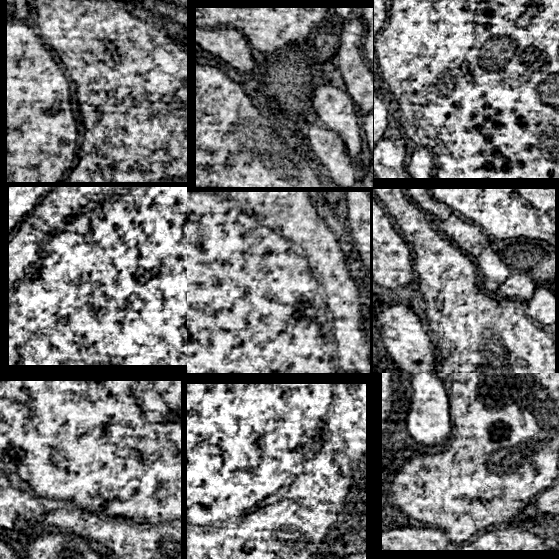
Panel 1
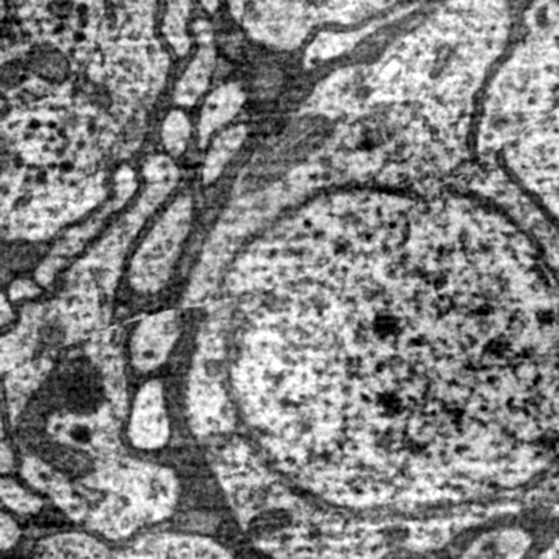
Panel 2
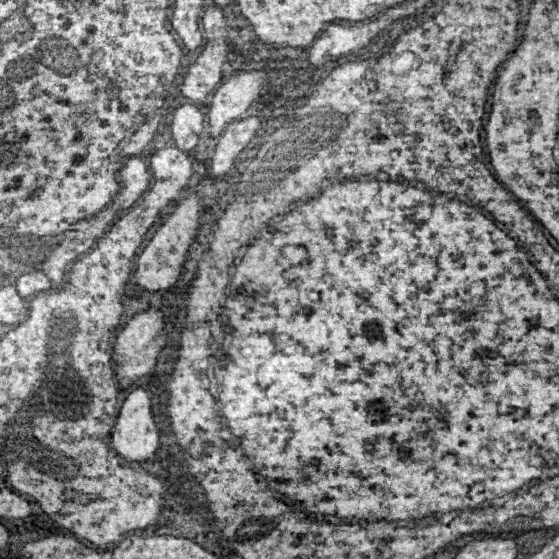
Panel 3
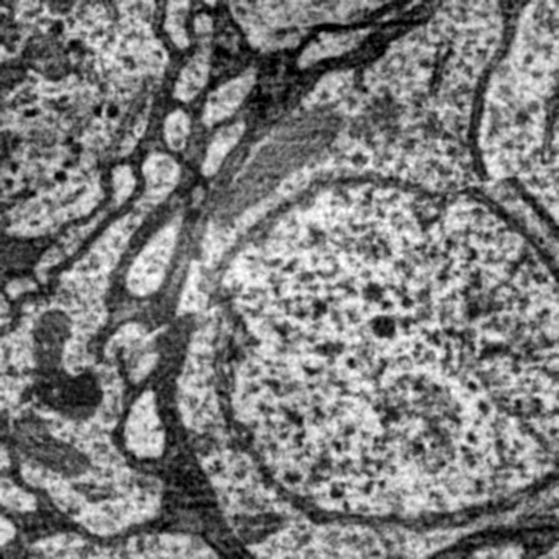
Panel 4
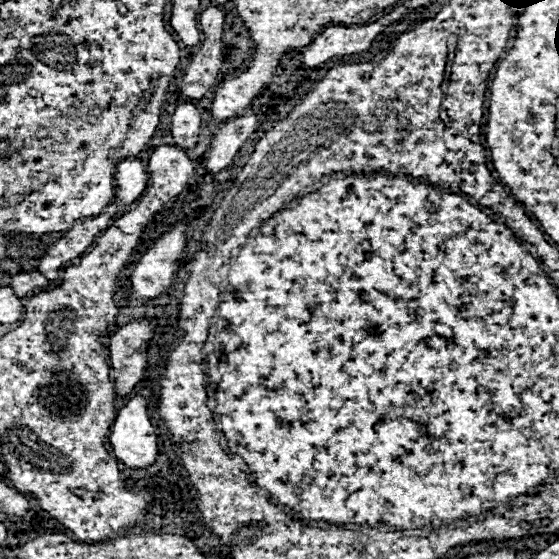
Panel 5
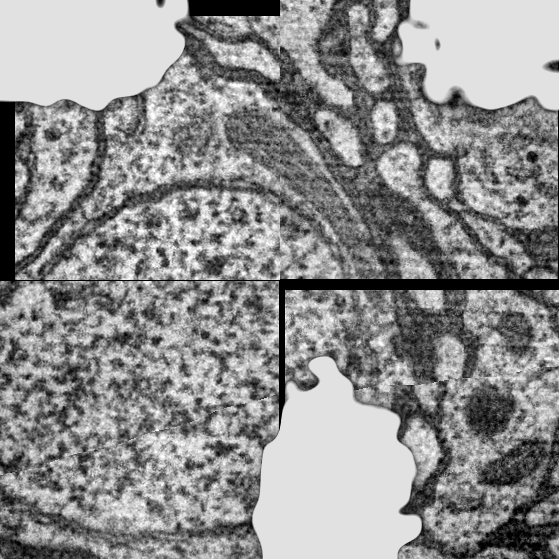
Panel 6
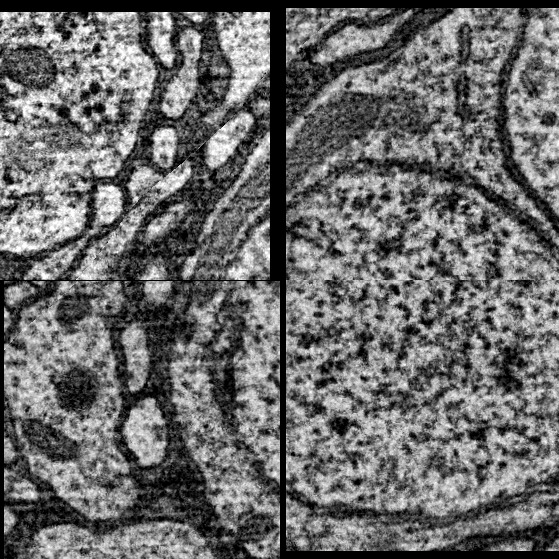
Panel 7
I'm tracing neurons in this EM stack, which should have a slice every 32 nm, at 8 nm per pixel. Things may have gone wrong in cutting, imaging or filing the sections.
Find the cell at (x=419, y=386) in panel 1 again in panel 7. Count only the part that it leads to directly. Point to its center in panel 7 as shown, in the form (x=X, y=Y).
(x=145, y=432)

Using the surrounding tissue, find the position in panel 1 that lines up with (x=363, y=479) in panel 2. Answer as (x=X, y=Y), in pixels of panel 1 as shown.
(x=200, y=496)

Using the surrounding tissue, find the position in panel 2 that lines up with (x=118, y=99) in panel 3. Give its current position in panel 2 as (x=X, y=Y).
(x=106, y=105)

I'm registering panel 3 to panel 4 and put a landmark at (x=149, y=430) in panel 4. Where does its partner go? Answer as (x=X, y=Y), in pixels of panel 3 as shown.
(x=139, y=434)

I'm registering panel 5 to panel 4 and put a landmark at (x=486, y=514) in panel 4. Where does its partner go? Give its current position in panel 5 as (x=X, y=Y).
(x=476, y=518)

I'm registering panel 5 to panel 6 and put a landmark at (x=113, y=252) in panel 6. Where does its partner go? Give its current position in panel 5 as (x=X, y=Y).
(x=471, y=239)

